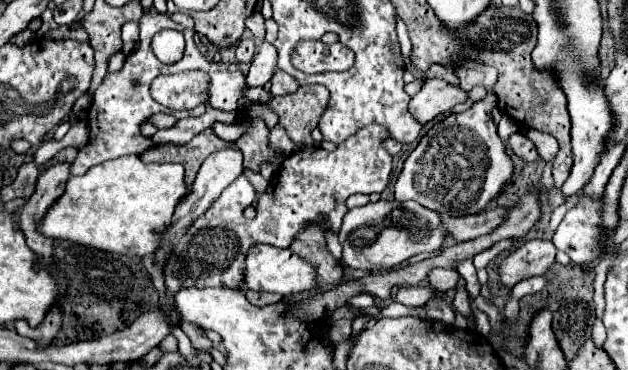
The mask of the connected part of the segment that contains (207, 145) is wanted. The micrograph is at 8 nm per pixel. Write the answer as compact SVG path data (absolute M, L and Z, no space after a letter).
M205 130L201 134L197 134L189 144L185 146L173 146L173 144L167 144L167 146L151 146L147 148L145 152L139 154L139 158L143 162L179 162L185 166L185 174L187 174L187 182L191 184L193 178L197 176L197 170L199 166L203 164L203 160L217 152L217 150L223 150L231 146L231 142L225 142L221 140L213 130Z

